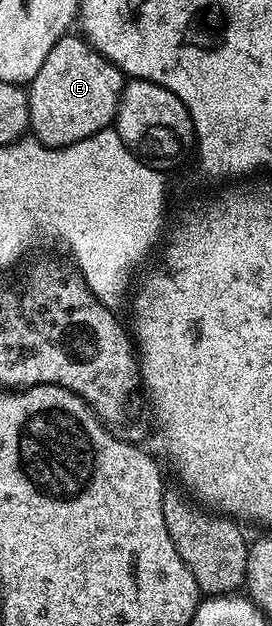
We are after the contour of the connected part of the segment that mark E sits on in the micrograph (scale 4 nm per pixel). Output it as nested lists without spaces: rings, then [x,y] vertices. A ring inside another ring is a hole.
[[[79,34],[63,35],[46,53],[42,69],[27,84],[28,125],[44,147],[69,147],[99,131],[109,130],[116,118],[126,76]]]

